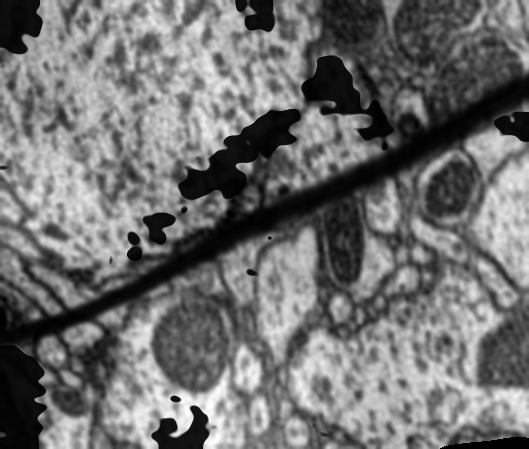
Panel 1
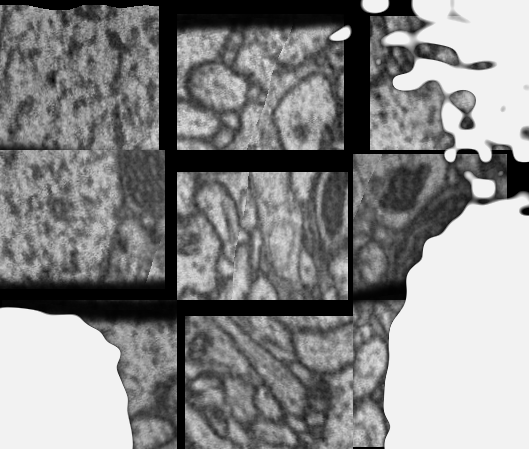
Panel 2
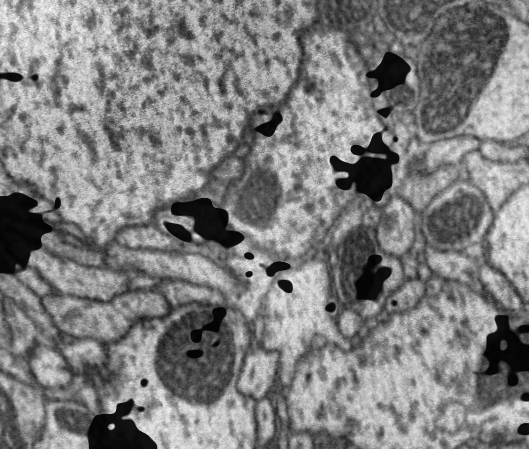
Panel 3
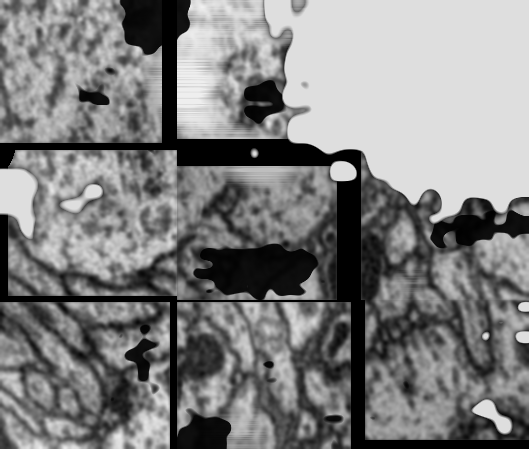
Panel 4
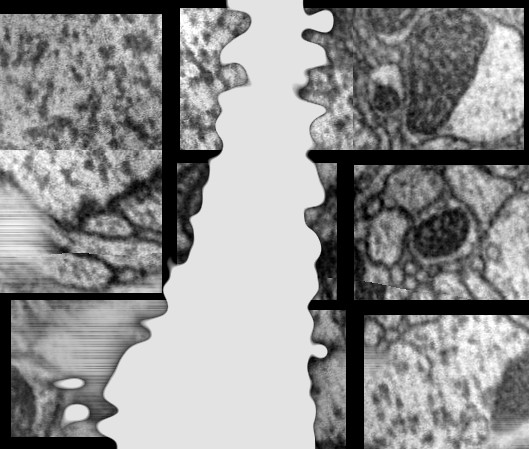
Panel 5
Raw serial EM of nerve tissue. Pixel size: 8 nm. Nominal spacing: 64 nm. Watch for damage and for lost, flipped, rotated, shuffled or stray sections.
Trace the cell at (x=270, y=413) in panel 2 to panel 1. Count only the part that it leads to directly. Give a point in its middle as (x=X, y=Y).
(x=48, y=348)

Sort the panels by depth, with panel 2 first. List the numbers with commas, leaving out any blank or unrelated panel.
2, 4, 1, 3, 5

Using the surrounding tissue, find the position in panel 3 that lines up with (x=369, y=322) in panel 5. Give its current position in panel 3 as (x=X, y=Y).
(x=346, y=306)

